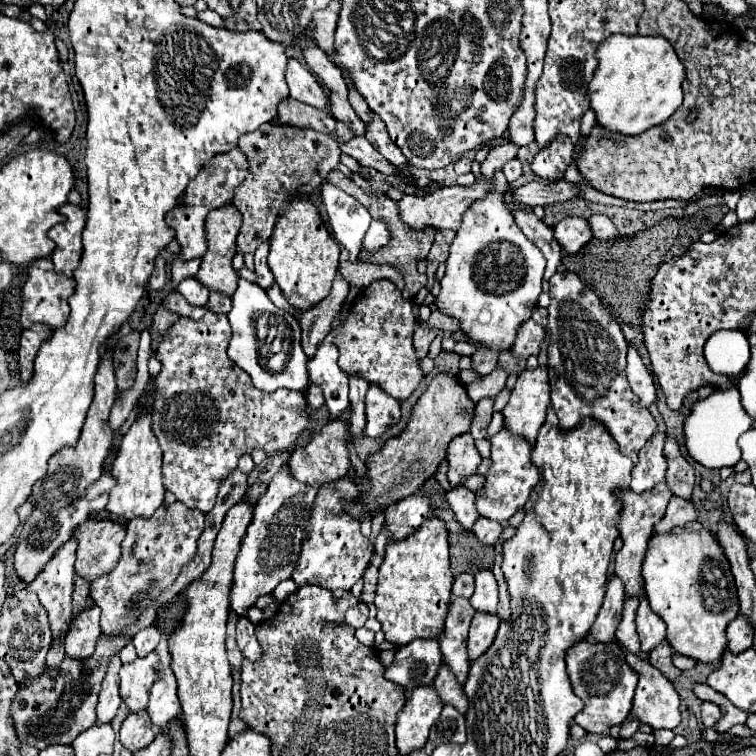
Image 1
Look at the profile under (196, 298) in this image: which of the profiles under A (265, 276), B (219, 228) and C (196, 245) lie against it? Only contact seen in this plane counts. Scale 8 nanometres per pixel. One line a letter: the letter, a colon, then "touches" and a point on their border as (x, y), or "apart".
A: apart
B: touches (202, 283)
C: apart

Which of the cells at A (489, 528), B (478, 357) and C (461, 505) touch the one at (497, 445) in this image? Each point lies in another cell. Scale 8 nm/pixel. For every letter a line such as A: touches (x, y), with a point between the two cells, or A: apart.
A: touches (490, 518)
B: apart
C: touches (477, 504)

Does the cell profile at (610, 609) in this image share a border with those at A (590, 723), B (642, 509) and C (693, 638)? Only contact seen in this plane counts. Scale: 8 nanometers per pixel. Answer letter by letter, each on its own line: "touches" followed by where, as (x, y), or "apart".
A: touches (606, 642)
B: touches (622, 583)
C: apart

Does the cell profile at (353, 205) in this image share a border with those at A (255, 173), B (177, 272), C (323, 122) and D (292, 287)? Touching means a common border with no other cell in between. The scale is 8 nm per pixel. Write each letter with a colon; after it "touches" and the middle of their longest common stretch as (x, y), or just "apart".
A: touches (321, 181)
B: apart
C: apart
D: touches (333, 236)

